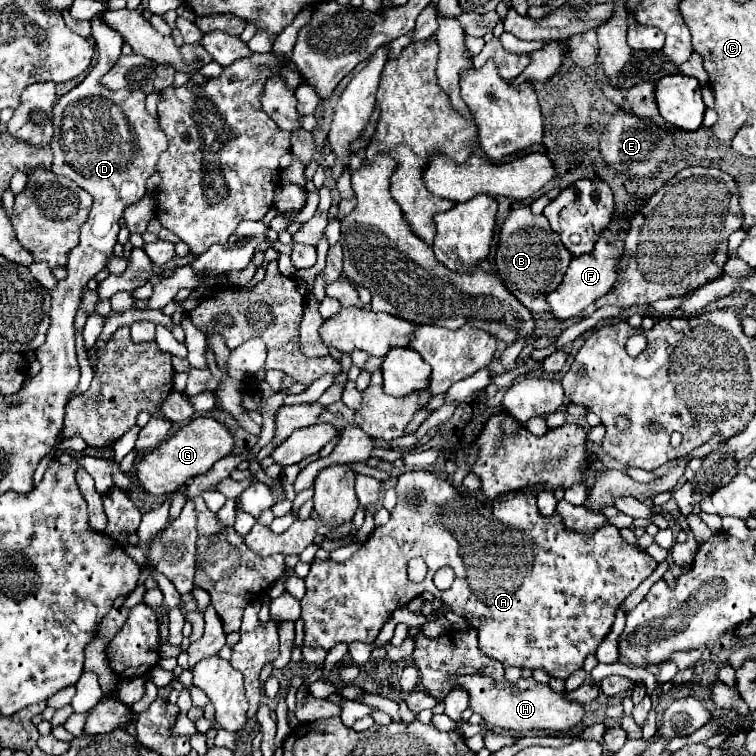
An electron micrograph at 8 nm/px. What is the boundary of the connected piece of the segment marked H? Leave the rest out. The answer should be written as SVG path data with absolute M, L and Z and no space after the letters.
M471 674L471 676L451 676L453 690L465 690L469 694L469 708L483 716L483 720L499 730L511 730L517 734L529 730L549 730L563 732L577 726L585 714L585 708L577 702L569 702L563 694L557 694L549 688L549 684L541 684L533 678L519 678L517 684L509 684L503 680L495 684L493 680Z

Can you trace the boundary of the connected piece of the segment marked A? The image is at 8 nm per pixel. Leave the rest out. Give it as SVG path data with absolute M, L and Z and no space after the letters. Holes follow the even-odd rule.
M413 470L413 472L405 472L397 478L397 484L395 484L395 490L397 490L397 506L393 508L391 512L391 520L379 528L375 528L369 536L369 540L363 544L363 548L351 556L351 560L347 562L335 562L335 560L319 560L315 558L311 562L311 572L309 576L305 578L305 586L307 586L307 594L303 596L301 600L301 618L305 622L305 646L313 646L313 648L323 648L323 650L331 650L335 644L339 642L345 642L345 644L351 644L351 642L363 642L363 644L373 644L379 630L383 628L383 624L389 620L391 612L399 606L405 606L409 600L417 598L421 592L431 592L435 598L439 598L443 604L449 606L451 612L459 614L459 616L465 616L469 618L471 626L475 626L479 630L479 650L501 662L505 668L507 666L517 666L517 668L531 668L531 670L545 670L547 674L551 674L553 678L569 678L575 670L579 670L583 666L583 660L587 654L593 654L597 650L597 646L603 642L603 638L609 634L611 630L611 624L615 620L615 610L617 606L645 580L649 578L655 568L657 568L657 562L647 554L647 552L639 552L635 548L631 548L619 534L619 528L617 526L603 526L599 528L595 534L591 536L585 536L585 534L577 534L577 532L569 532L565 530L561 518L557 514L553 514L551 518L543 518L539 514L539 508L537 508L537 500L531 492L517 492L513 496L507 496L507 498L499 498L499 500L487 500L487 498L479 498L479 496L463 496L459 494L449 482L441 480L437 474L429 472L429 470ZM411 558L423 558L427 562L427 578L421 582L421 584L415 584L409 580L407 576L407 562ZM441 566L451 566L455 570L455 582L449 590L441 592L433 586L433 574L441 568Z

